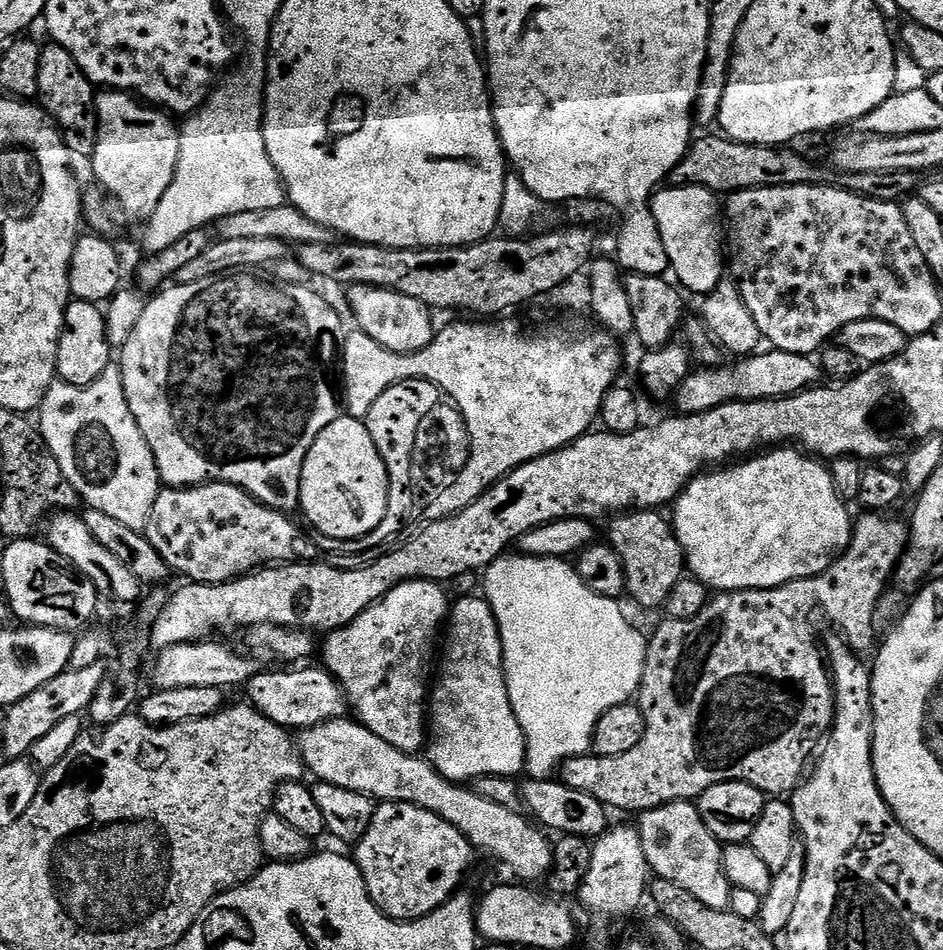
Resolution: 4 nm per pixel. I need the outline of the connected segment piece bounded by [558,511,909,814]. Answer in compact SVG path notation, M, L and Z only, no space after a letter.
M865 511L860 515L864 516L857 515L855 517L852 540L849 542L848 548L821 576L795 580L777 588L751 588L745 592L722 592L713 595L708 604L702 610L698 610L698 614L694 614L694 618L686 618L685 620L665 619L664 624L658 625L656 633L647 637L648 649L644 659L644 673L640 679L638 703L644 715L644 733L641 736L641 741L634 746L634 750L626 750L626 754L614 754L614 758L591 754L570 757L558 769L560 783L565 784L567 788L582 790L586 794L598 798L598 802L604 805L605 809L621 808L622 811L633 812L633 814L648 812L651 808L657 808L663 804L673 804L679 800L695 801L710 786L727 780L741 780L772 798L780 798L791 793L801 783L802 777L805 775L804 763L807 762L808 755L810 755L810 760L813 753L817 751L818 745L827 737L829 728L832 727L834 689L830 669L822 659L821 645L820 648L816 645L816 620L825 616L836 627L833 629L842 633L853 652L865 654L864 652L870 651L869 653L871 653L878 644L878 636L876 640L876 615L880 612L880 603L884 600L884 591L888 588L888 580L890 584L893 579L896 565L900 563L900 557L908 543L909 525L905 521L903 524L902 521L888 516L892 514L881 514L879 512Z

